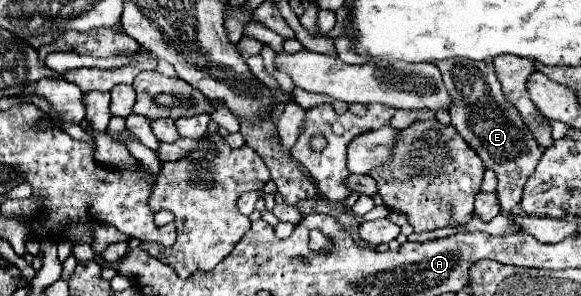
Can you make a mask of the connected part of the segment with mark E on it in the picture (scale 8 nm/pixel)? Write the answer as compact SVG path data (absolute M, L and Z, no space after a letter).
M451 57L445 61L435 61L439 67L445 87L449 89L453 101L453 113L451 113L451 125L457 129L457 133L467 141L467 145L483 159L487 169L493 169L499 185L497 185L497 197L501 211L509 213L523 195L523 187L531 173L535 171L537 161L543 155L543 147L537 145L525 123L521 121L521 115L505 97L501 95L501 85L495 77L493 63L491 61L471 61L467 57Z

